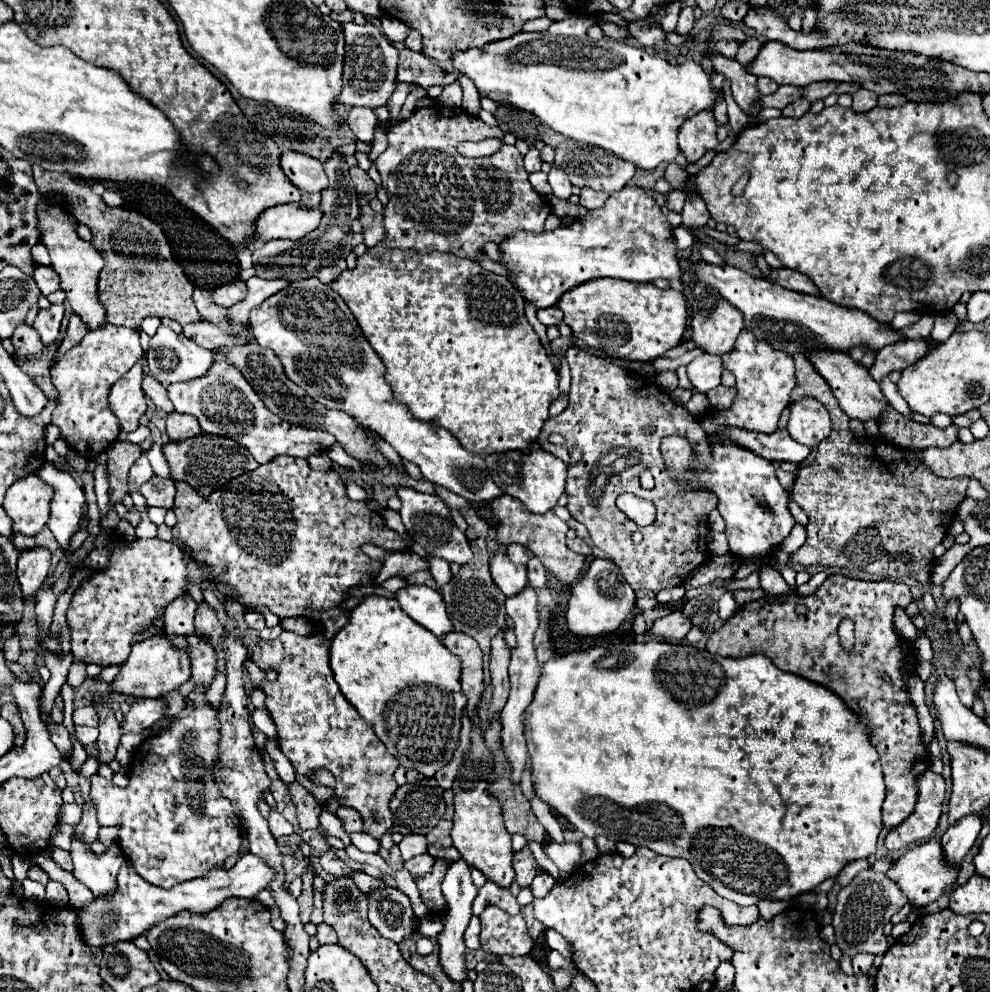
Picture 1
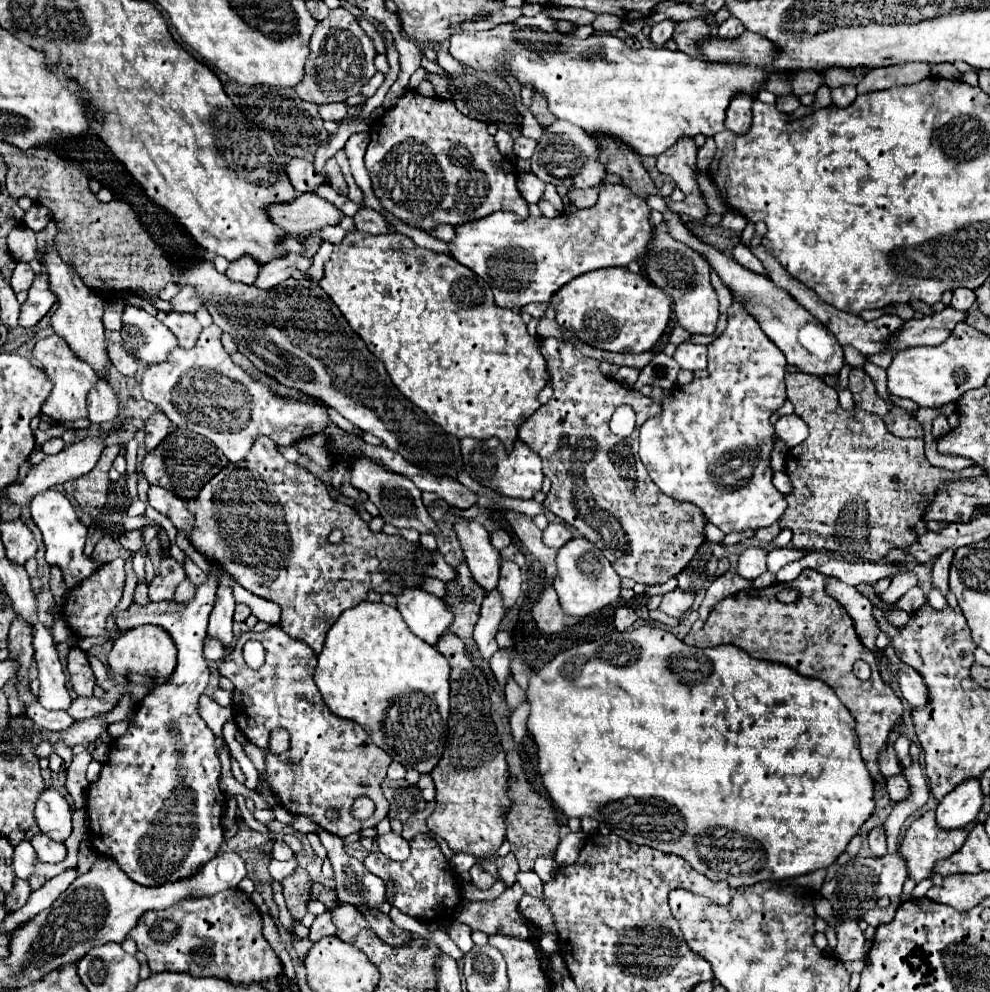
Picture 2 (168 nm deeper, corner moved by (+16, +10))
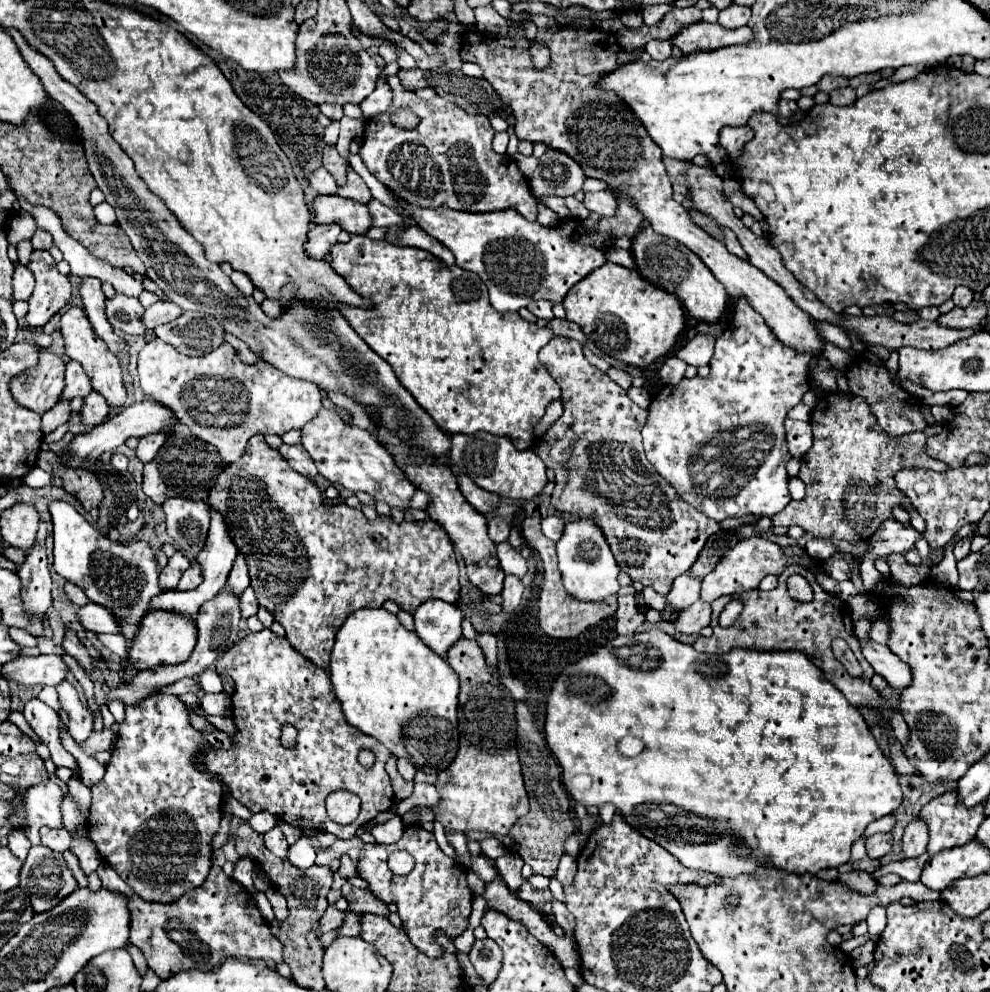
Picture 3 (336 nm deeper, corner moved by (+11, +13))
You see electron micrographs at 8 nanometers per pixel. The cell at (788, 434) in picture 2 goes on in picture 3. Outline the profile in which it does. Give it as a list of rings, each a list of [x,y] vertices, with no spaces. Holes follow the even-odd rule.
[[[785,420],[785,432],[787,432],[787,446],[789,446],[789,454],[793,458],[801,458],[813,444],[813,436],[811,436],[811,424],[809,422],[801,422],[801,420]]]

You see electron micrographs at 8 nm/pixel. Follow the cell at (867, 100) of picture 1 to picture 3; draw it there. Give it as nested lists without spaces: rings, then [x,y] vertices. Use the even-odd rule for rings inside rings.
[[[851,86],[833,90],[829,96],[831,96],[831,104],[835,104],[835,106],[849,106],[849,104],[853,104],[857,100],[855,88],[851,88]]]

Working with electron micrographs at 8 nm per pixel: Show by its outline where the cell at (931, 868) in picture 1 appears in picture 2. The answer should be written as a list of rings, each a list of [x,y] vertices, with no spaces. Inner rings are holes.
[[[926,811],[920,815],[906,831],[900,855],[908,863],[908,875],[920,883],[932,873],[932,867],[936,861],[950,857],[954,851],[958,851],[966,837],[968,829],[954,829],[954,833],[948,833],[948,829],[940,829],[936,825],[936,813]]]

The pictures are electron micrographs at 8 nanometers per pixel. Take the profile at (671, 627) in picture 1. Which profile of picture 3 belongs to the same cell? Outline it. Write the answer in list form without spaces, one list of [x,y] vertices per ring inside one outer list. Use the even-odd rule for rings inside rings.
[[[681,574],[679,578],[675,578],[667,594],[667,602],[673,606],[675,612],[681,612],[699,598],[699,592],[701,592],[701,580],[689,574]]]

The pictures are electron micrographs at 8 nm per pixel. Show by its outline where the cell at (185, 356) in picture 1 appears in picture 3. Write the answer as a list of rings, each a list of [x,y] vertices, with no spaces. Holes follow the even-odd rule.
[[[117,294],[115,298],[107,300],[105,310],[107,310],[107,318],[115,330],[131,334],[131,336],[145,336],[147,334],[147,330],[141,322],[145,308],[141,306],[141,302],[137,298]]]

